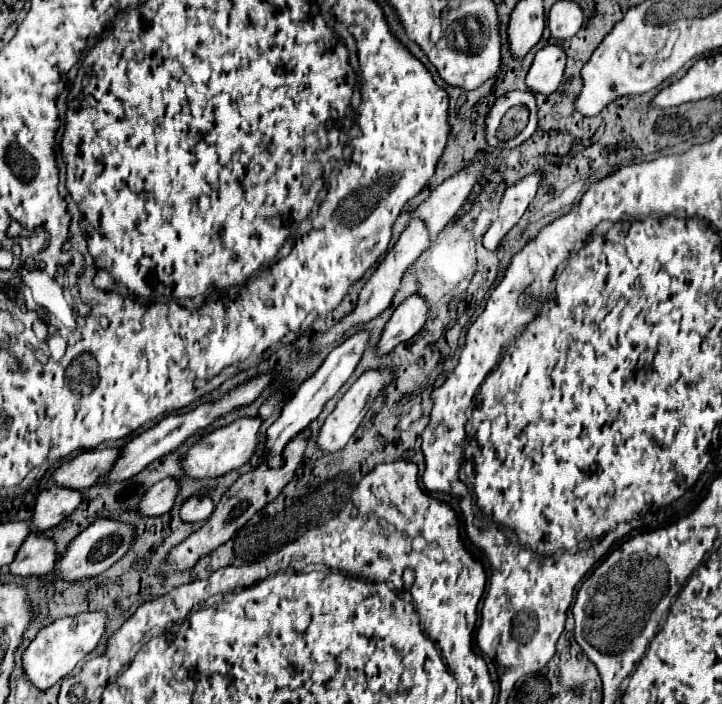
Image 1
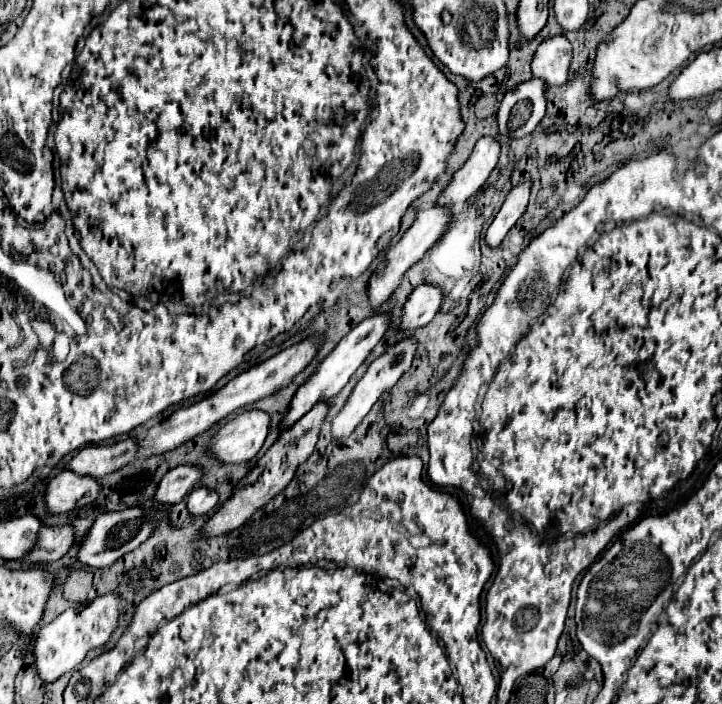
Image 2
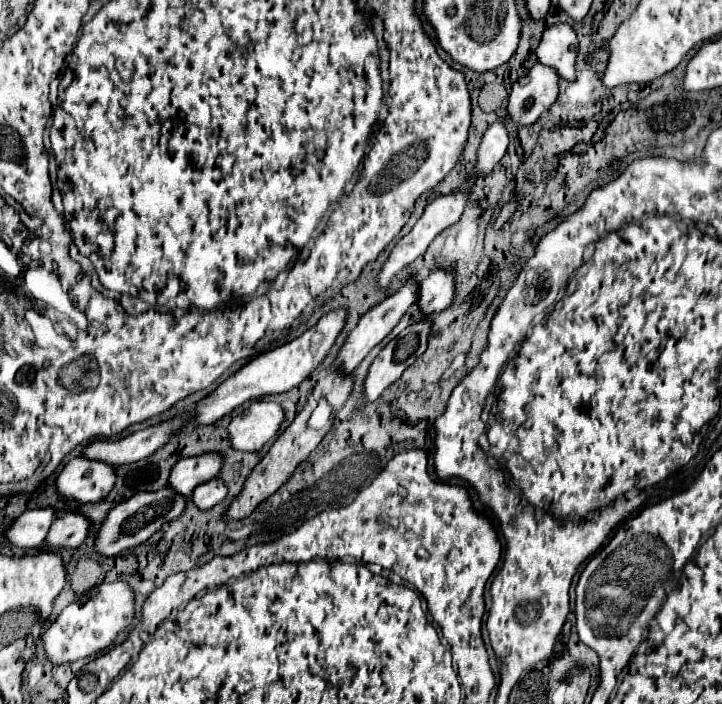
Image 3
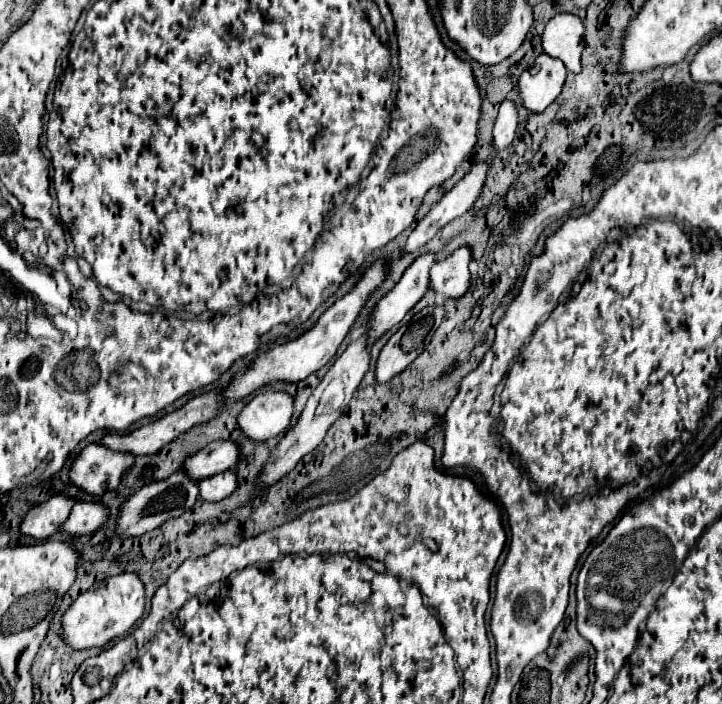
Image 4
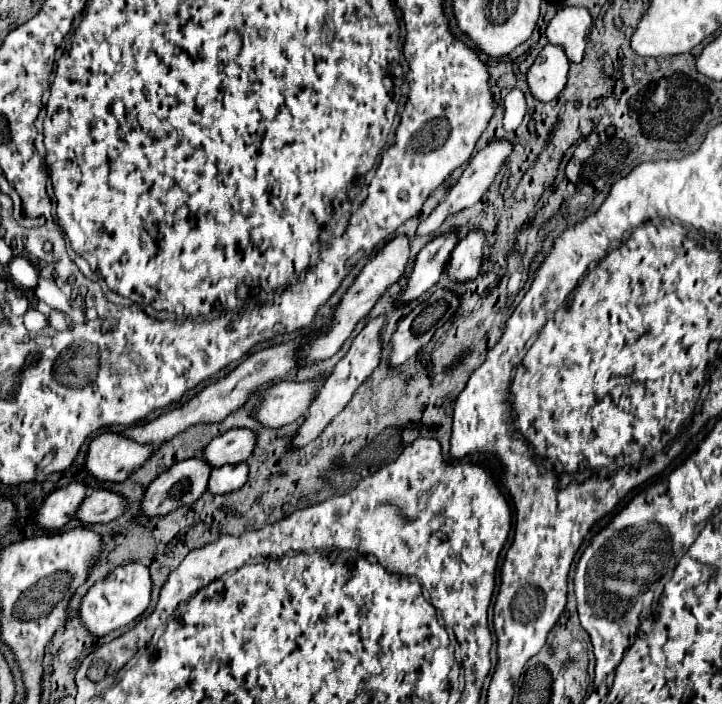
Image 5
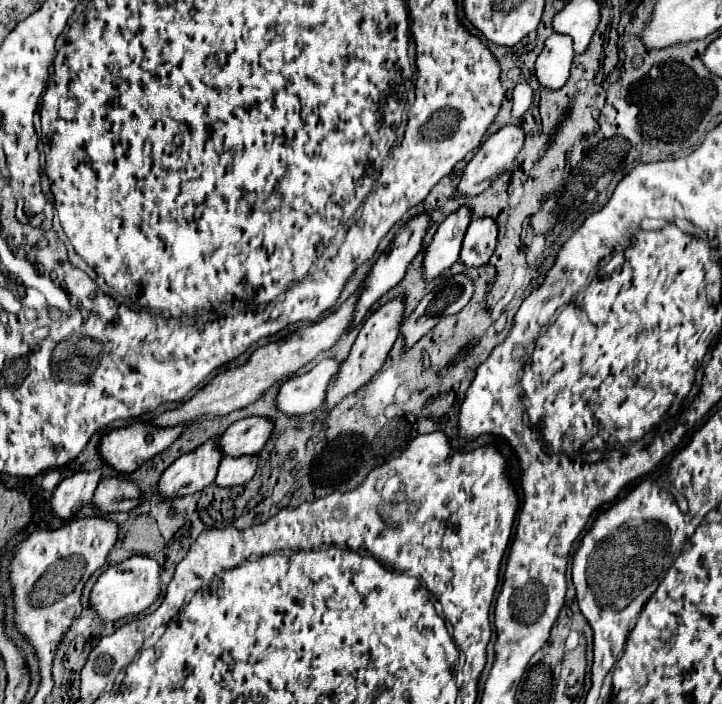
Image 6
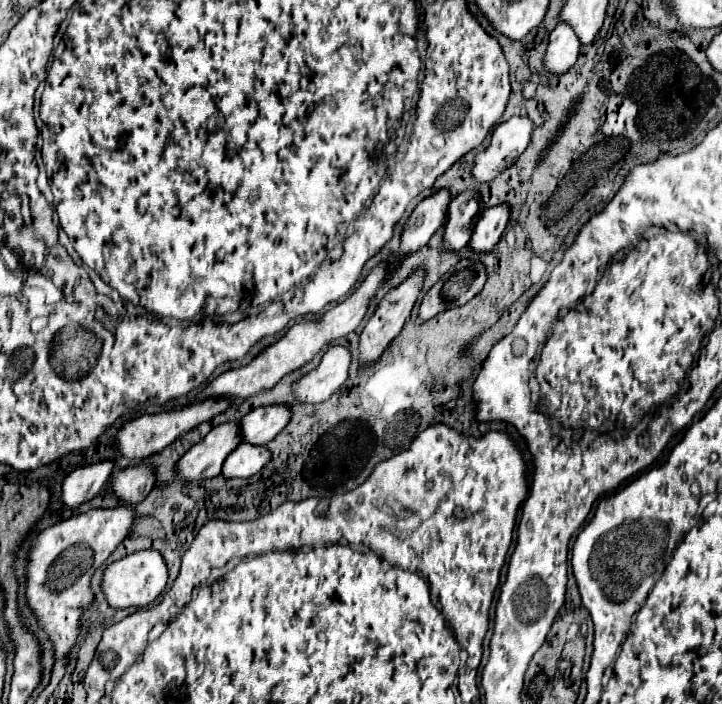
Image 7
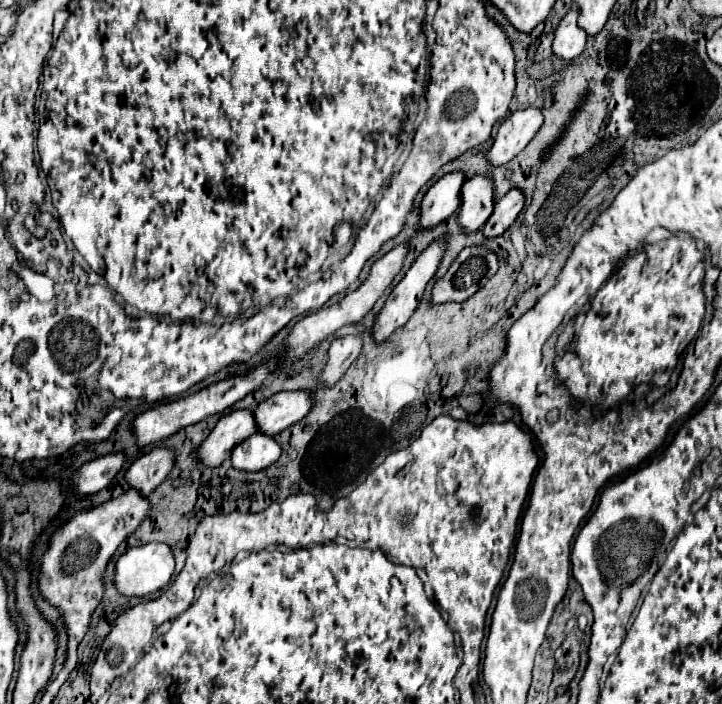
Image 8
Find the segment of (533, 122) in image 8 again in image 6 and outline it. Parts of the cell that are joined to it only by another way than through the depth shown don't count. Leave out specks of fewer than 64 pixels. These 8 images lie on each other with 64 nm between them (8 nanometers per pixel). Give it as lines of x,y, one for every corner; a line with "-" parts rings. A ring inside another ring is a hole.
510,124
492,134
466,164
456,190
456,198
472,198
484,192
502,172
510,168
522,144
524,132
520,124

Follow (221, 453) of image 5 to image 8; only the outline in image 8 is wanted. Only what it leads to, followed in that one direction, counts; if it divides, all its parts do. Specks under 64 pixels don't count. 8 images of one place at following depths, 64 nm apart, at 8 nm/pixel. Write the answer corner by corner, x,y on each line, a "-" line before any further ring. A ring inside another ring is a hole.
310,390
302,392
280,392
264,402
260,402
254,410
256,432
264,436
276,436
284,428
296,424
300,418
308,414
312,406

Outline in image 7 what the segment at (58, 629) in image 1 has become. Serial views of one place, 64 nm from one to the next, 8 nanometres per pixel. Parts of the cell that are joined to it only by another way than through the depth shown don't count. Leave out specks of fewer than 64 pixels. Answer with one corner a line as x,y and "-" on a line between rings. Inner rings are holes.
140,550
134,554
128,554
126,558
112,562
104,570
102,578
102,594
106,598
106,604
114,610
126,610
126,608
146,608
154,604
154,600
164,592
168,580
166,564
156,550

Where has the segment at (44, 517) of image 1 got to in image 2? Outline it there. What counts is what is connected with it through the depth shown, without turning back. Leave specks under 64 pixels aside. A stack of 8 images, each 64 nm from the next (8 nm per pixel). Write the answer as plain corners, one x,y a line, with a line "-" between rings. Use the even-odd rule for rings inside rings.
60,472
46,486
46,514
60,516
74,508
82,508
94,502
98,492
100,484
96,480
80,480
80,476
72,476
72,472

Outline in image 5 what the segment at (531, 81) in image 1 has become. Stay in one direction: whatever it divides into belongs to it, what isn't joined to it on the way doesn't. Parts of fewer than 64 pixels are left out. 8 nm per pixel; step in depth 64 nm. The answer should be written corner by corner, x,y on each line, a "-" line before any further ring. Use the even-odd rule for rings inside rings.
562,8
546,28
548,44
560,46
572,64
580,64
586,48
592,18
586,8

